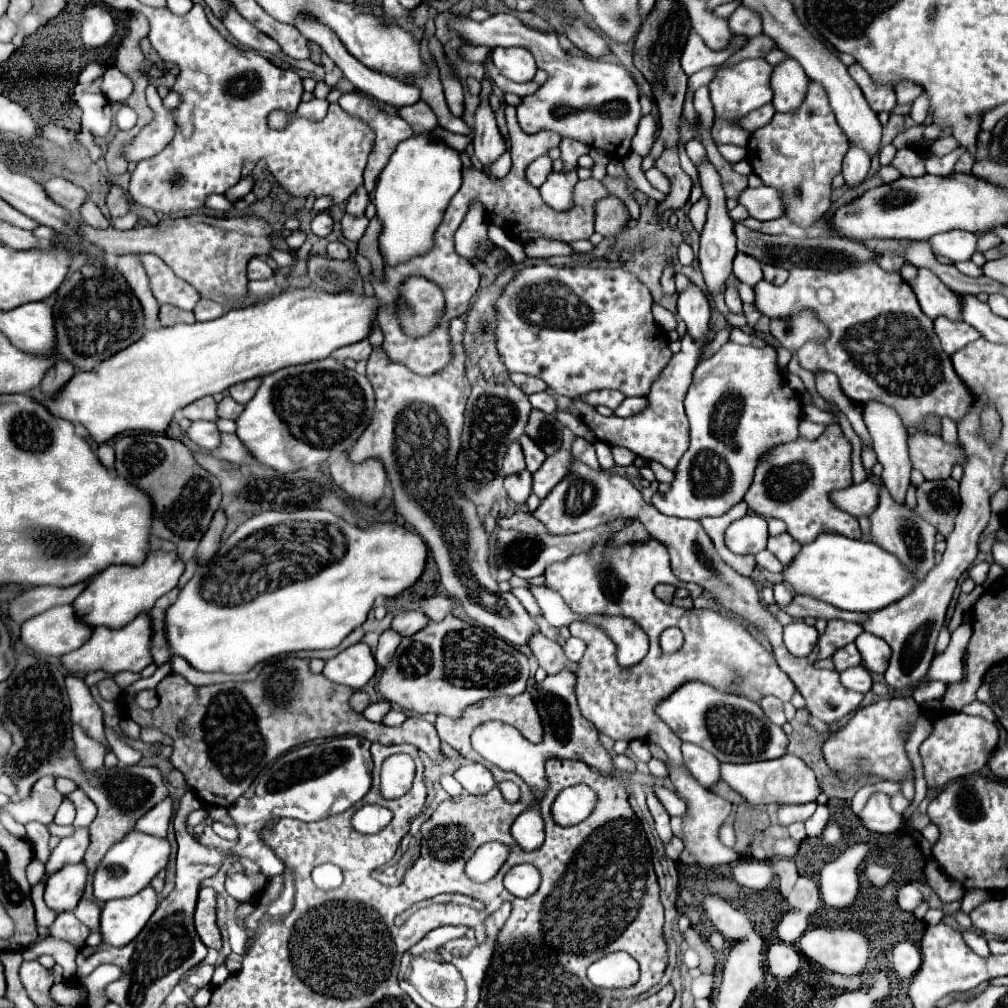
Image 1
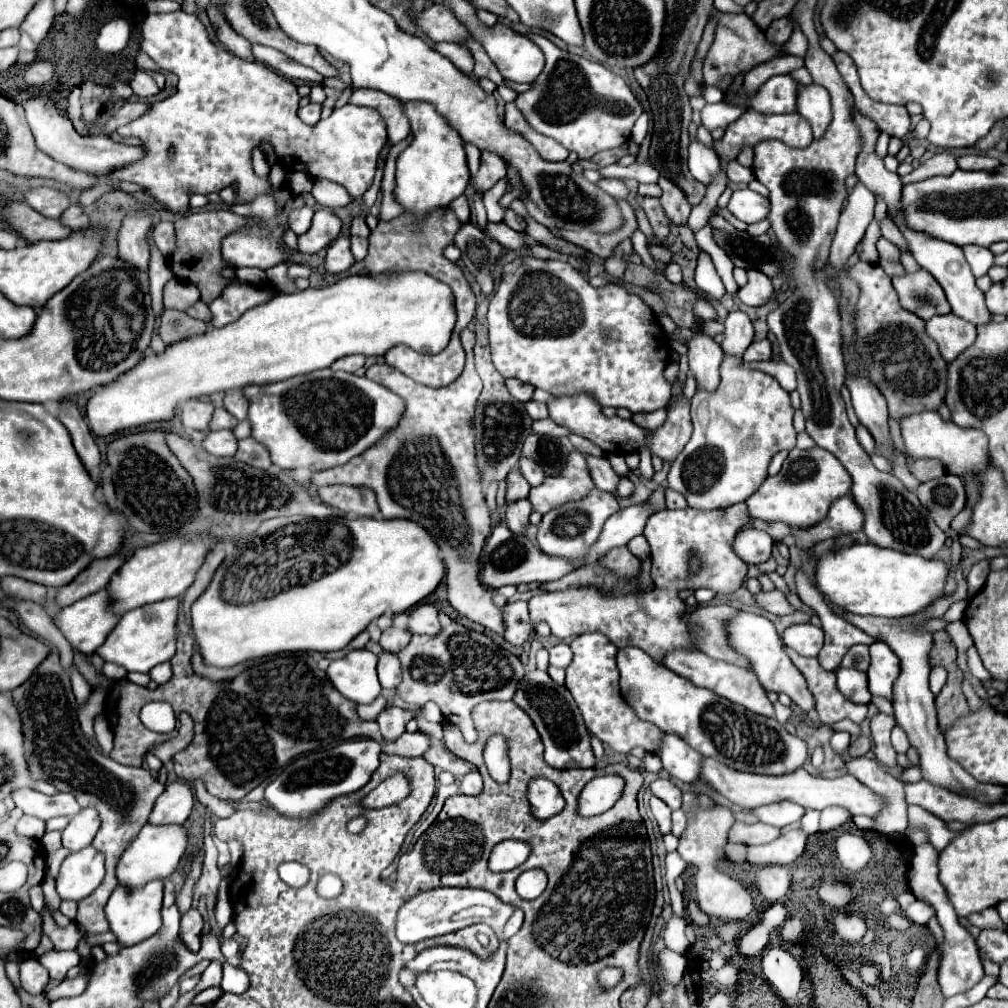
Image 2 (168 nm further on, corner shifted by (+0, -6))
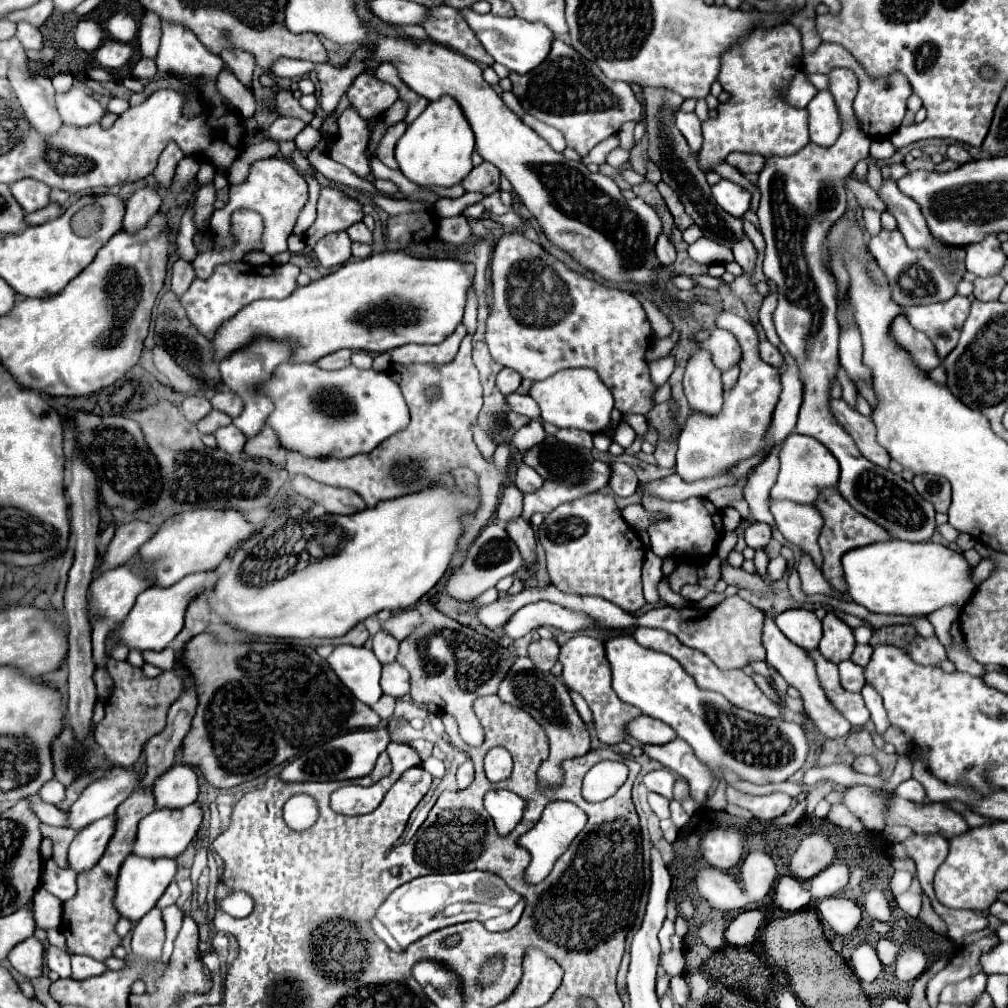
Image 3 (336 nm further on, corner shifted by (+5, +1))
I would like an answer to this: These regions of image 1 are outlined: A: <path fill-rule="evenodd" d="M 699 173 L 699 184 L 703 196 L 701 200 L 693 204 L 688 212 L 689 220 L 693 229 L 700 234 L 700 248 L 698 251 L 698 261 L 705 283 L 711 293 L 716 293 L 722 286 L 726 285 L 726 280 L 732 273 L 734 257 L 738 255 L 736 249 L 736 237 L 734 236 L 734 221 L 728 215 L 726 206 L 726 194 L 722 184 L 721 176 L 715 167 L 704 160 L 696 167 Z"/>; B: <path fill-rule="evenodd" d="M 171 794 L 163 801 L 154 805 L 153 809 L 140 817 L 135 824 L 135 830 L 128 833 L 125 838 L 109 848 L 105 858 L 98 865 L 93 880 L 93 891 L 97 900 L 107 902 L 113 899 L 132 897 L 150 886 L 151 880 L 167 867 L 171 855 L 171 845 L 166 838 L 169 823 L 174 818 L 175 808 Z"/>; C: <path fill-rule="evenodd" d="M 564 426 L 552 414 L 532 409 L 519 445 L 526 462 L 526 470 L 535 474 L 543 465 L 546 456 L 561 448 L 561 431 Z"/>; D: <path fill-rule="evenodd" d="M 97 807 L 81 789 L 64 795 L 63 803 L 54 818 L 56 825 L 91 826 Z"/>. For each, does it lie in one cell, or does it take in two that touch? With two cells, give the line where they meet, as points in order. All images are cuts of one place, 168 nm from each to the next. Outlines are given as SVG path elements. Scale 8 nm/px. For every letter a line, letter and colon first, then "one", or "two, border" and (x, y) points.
A: two, border (703, 195), (707, 201), (707, 209), (700, 234)
B: two, border (134, 830), (150, 834), (165, 838)
C: two, border (523, 434), (528, 436), (546, 455)
D: two, border (64, 800), (67, 800), (75, 810), (73, 824)

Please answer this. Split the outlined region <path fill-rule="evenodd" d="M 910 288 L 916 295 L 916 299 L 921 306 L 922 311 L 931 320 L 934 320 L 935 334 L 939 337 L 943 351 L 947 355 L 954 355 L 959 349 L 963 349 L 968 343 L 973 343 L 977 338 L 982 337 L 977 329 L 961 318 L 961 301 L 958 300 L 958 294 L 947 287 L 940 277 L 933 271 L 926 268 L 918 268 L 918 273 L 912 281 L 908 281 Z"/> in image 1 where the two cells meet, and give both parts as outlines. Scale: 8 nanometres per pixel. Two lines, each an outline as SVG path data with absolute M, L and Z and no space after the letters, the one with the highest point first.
M918 268L917 275L912 278L912 281L908 281L908 284L915 293L922 311L931 320L941 315L955 321L962 320L958 294L947 287L933 271Z
M944 315L934 320L934 330L947 355L954 355L968 343L973 343L977 338L982 337L977 329L969 323L965 323L963 320L951 320Z

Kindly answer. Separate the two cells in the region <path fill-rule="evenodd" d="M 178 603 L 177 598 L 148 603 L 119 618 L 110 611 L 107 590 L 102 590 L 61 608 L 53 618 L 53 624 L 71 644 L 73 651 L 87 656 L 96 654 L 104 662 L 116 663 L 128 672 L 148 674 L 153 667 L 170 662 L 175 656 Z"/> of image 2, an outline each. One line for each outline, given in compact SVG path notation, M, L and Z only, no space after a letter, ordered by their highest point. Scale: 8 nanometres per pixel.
M102 590L61 608L53 624L73 651L90 656L105 642L119 619L110 611L107 590Z
M164 599L161 602L148 603L147 606L129 611L122 616L111 630L95 654L104 662L116 663L128 672L149 673L149 671L175 656L178 629L178 599Z

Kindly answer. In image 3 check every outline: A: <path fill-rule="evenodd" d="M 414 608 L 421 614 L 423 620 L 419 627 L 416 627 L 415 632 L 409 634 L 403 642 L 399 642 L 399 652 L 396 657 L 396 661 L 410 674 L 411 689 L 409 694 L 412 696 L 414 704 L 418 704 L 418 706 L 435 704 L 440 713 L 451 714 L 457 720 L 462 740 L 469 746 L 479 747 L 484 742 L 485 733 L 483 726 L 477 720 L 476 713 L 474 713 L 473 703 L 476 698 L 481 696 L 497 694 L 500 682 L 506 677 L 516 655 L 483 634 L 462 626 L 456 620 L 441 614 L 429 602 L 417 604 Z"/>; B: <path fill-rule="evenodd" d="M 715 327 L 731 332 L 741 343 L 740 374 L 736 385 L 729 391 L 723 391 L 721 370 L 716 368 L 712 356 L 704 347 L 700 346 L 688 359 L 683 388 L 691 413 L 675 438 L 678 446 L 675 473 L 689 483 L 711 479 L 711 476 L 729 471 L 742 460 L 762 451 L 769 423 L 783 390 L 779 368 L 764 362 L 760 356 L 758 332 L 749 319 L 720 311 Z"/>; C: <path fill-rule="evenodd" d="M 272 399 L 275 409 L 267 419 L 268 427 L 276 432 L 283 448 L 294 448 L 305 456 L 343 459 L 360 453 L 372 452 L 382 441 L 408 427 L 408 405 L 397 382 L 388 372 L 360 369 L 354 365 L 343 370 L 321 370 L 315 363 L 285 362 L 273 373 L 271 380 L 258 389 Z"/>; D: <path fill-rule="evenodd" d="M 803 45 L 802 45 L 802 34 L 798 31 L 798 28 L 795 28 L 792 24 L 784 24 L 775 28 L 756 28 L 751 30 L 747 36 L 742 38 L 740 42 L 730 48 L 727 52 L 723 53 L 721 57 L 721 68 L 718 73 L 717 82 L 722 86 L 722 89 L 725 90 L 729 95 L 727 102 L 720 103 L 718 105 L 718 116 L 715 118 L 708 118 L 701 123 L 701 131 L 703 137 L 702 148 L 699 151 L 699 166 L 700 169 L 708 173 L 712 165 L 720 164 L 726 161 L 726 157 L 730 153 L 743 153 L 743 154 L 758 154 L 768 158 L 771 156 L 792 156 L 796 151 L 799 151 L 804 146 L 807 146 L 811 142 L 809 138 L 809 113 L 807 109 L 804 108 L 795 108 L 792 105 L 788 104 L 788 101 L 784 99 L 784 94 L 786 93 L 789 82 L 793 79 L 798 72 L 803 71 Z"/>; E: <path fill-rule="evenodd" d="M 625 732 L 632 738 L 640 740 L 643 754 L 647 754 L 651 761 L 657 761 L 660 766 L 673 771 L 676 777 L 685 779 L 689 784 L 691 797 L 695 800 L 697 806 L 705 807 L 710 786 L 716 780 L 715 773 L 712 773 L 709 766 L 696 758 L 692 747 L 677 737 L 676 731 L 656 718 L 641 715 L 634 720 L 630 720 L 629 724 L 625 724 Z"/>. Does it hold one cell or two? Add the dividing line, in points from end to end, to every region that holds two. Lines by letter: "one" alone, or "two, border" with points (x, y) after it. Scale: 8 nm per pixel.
A: one
B: two, border (723, 391), (722, 406), (714, 415), (700, 411), (691, 412)
C: one
D: one
E: two, border (676, 738), (663, 744), (642, 744)

